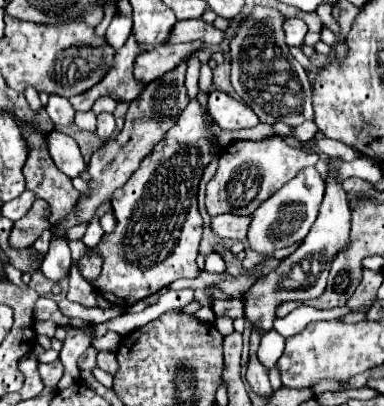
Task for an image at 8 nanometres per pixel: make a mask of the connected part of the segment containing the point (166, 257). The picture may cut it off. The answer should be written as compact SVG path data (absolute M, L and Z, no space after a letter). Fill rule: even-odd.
M197 99L189 101L177 125L169 129L165 139L155 145L153 153L141 161L131 179L113 193L111 205L117 225L111 235L103 235L95 249L103 257L103 271L93 283L95 289L101 291L109 303L117 307L131 307L165 285L171 285L177 277L199 277L201 269L195 259L199 253L203 219L197 205L197 191L203 169L213 159L211 141L215 139L219 147L225 147L239 139L263 141L275 135L277 133L267 123L243 131L219 131L213 119L205 117L203 105Z

